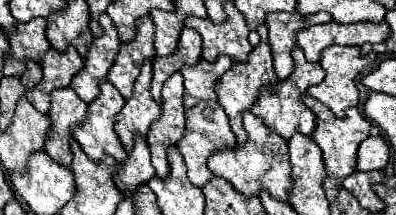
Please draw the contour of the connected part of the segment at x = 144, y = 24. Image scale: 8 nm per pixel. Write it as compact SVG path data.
M144 17L138 21L136 39L132 43L122 43L120 53L114 61L114 67L110 69L108 81L120 91L124 99L130 99L134 93L134 81L140 73L142 61L150 59L154 61L154 23L150 17Z

